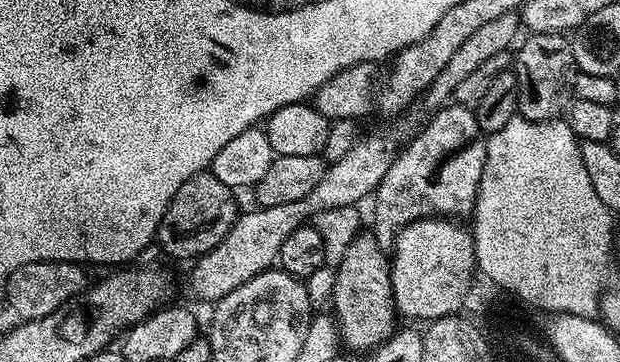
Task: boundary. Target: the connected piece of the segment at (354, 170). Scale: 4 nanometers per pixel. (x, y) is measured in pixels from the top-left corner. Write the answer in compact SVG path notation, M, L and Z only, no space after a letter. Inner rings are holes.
M401 122L398 126L381 126L371 134L358 137L354 146L346 155L330 161L326 165L323 180L315 184L315 188L303 200L295 200L291 204L275 204L274 206L263 206L252 208L238 217L237 223L229 229L227 236L209 254L203 254L192 263L193 271L189 274L189 290L197 298L202 298L208 304L216 304L220 298L227 296L227 292L235 292L247 280L251 280L256 274L262 274L264 270L270 269L278 261L283 240L295 232L295 228L306 225L310 220L316 219L327 208L347 208L357 206L361 201L368 199L376 191L378 184L387 176L387 168L391 168L393 161L397 159L403 143L406 141L409 126Z

